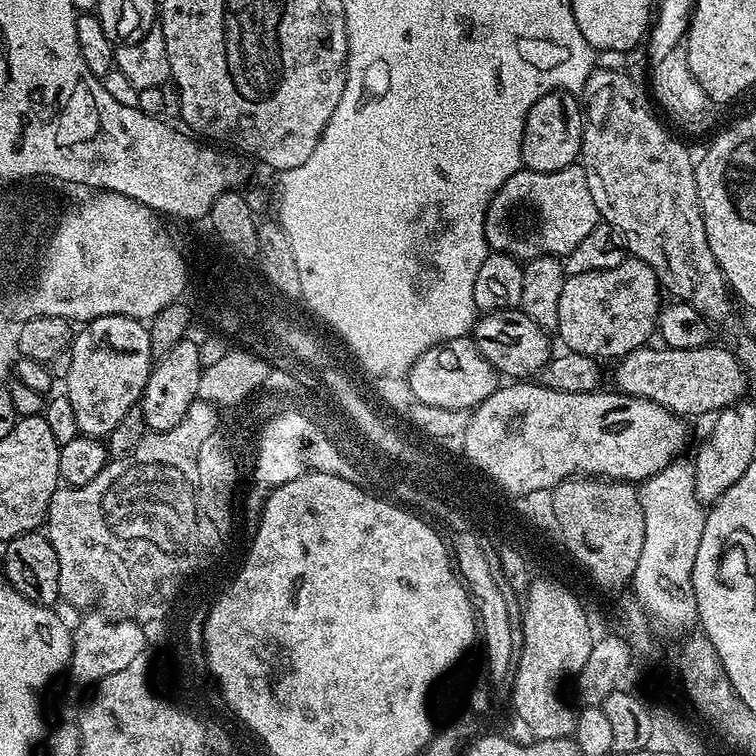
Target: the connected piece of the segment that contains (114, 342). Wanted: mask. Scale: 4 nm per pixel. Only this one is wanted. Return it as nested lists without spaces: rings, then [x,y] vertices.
[[[99,316],[97,320],[87,321],[81,328],[84,329],[75,333],[67,357],[72,381],[66,388],[66,395],[70,398],[70,406],[74,406],[74,422],[78,422],[80,435],[107,438],[110,430],[114,430],[114,426],[126,418],[129,410],[139,405],[140,396],[144,393],[154,363],[150,334],[141,321],[129,316]]]

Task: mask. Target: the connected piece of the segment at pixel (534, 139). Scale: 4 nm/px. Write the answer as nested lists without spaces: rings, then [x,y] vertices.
[[[551,92],[538,98],[526,114],[520,147],[521,165],[530,172],[553,172],[577,163],[584,126],[582,104],[573,93]]]

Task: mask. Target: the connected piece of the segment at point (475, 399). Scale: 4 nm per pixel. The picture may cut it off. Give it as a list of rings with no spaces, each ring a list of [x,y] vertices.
[[[468,336],[447,340],[436,348],[426,350],[414,362],[407,375],[413,385],[414,395],[427,406],[438,406],[446,410],[474,410],[498,387],[498,373],[493,364],[480,353],[475,340]]]

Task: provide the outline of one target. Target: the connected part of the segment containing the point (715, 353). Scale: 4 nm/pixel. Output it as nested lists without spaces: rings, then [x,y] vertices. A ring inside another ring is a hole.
[[[645,346],[635,348],[630,354],[621,356],[615,361],[616,384],[615,387],[623,392],[625,396],[641,396],[666,410],[675,412],[681,418],[688,416],[704,416],[721,412],[731,404],[739,404],[745,399],[748,392],[750,377],[743,368],[740,367],[735,351],[724,348],[712,348],[705,346],[698,349],[674,349],[667,346],[652,348]]]

